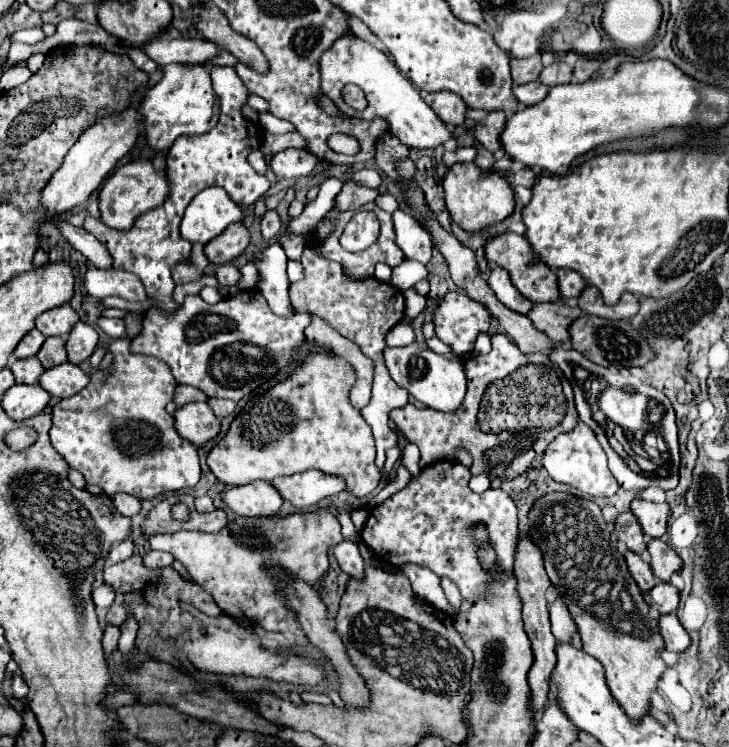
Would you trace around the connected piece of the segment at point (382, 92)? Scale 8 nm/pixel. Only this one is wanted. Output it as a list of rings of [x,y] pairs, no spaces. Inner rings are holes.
[[[346,33],[332,43],[328,53],[322,53],[318,65],[320,65],[320,77],[322,77],[322,93],[330,97],[346,117],[360,117],[368,121],[380,117],[388,123],[388,129],[394,137],[398,137],[404,145],[416,147],[416,149],[438,147],[452,137],[446,125],[424,103],[418,89],[396,69],[396,65],[386,57],[386,53],[376,49],[370,41],[364,41],[352,33]],[[348,83],[358,85],[368,99],[368,107],[360,113],[342,101],[340,91]]]

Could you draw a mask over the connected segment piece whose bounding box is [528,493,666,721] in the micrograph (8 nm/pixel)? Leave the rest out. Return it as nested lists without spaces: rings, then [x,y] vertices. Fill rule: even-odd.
[[[548,493],[536,499],[528,513],[528,521],[528,535],[544,557],[544,567],[550,583],[558,589],[562,601],[572,613],[582,639],[582,649],[604,665],[606,683],[612,697],[620,703],[628,717],[638,721],[648,713],[650,693],[656,691],[656,683],[666,671],[666,663],[660,657],[664,643],[658,631],[658,621],[650,617],[650,607],[644,603],[636,581],[630,577],[624,555],[616,549],[616,541],[612,539],[612,533],[602,519],[600,507],[590,499],[582,499],[570,493]]]

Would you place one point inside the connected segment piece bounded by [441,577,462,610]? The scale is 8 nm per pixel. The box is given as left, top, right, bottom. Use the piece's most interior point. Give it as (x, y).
(454, 597)

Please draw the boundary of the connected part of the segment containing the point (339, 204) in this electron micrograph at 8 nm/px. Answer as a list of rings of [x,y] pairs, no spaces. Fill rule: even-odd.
[[[346,181],[342,191],[334,199],[334,209],[340,213],[348,211],[348,209],[356,209],[356,207],[366,205],[368,201],[374,201],[376,195],[378,195],[376,189],[360,187],[360,185],[354,185],[352,181]]]

